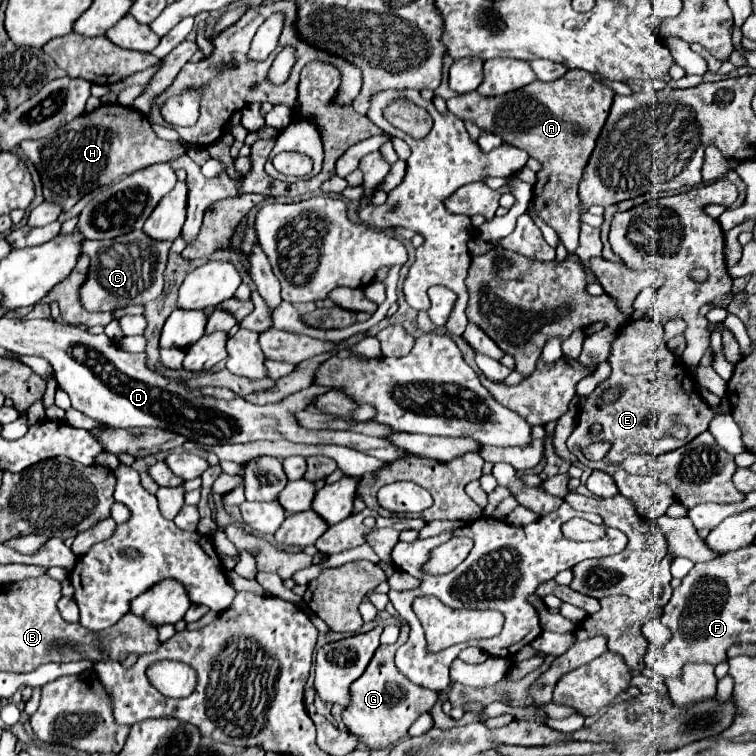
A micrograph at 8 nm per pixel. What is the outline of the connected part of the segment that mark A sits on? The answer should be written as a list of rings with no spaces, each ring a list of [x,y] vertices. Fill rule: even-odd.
[[[568,70],[560,80],[536,80],[528,84],[528,88],[520,88],[498,98],[484,98],[478,92],[468,92],[450,98],[446,104],[456,118],[474,122],[480,130],[500,136],[506,144],[526,150],[532,158],[544,164],[538,172],[532,204],[526,214],[540,216],[548,226],[552,226],[568,254],[574,256],[580,228],[578,182],[608,118],[612,98],[614,90],[594,80],[588,72]]]

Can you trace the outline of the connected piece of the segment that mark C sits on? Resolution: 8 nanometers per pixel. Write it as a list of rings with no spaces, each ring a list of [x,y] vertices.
[[[142,230],[136,232],[128,232],[124,236],[118,236],[114,240],[108,242],[98,242],[98,240],[84,240],[82,244],[82,252],[90,256],[90,270],[86,276],[86,282],[80,286],[80,304],[86,310],[92,312],[110,312],[114,308],[122,308],[122,306],[130,306],[130,304],[146,304],[154,298],[160,296],[162,286],[164,286],[164,278],[162,272],[166,268],[166,258],[168,258],[168,242],[156,242],[152,238],[148,238]]]

